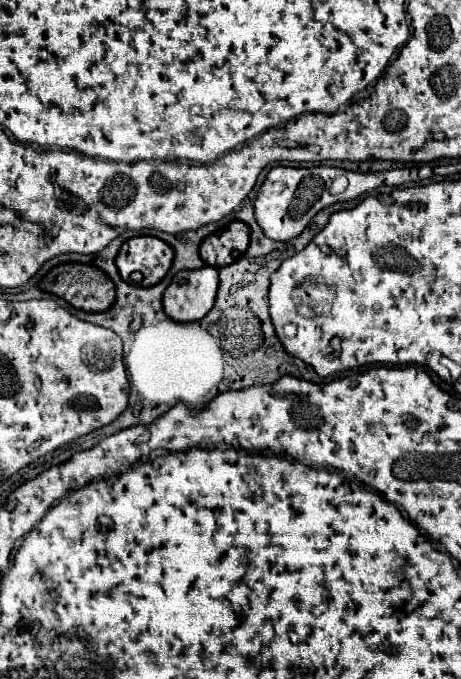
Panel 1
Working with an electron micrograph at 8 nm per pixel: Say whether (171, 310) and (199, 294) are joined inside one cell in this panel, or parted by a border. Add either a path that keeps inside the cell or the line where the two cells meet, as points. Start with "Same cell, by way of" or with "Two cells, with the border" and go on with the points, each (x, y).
Same cell, by way of (183, 315)

